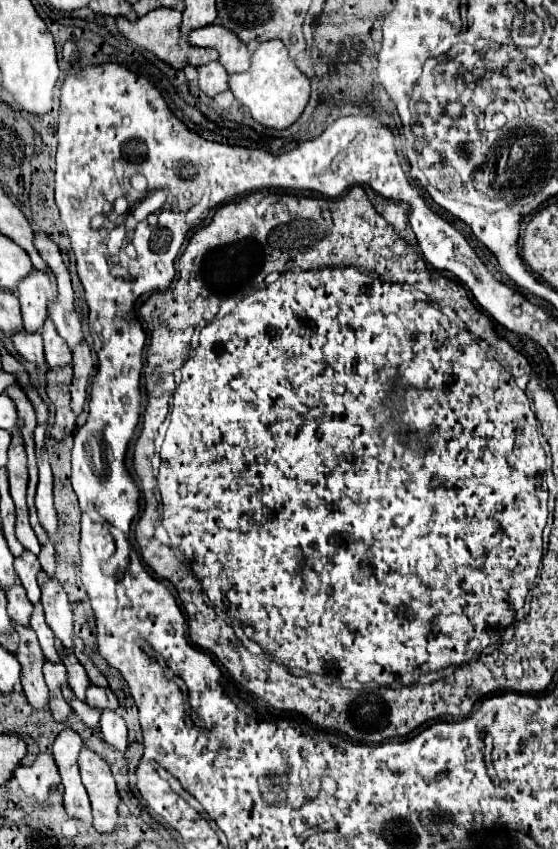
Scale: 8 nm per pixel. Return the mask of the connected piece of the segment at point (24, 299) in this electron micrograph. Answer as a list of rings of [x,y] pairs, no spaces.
[[[33,270],[23,284],[19,284],[19,302],[23,312],[25,330],[29,334],[39,332],[47,320],[47,304],[57,296],[57,282],[53,272]]]

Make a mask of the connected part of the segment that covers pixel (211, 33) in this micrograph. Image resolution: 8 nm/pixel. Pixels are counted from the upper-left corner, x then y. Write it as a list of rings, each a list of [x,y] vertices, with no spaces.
[[[211,24],[199,30],[193,30],[189,34],[189,44],[201,46],[201,48],[215,48],[219,52],[219,64],[229,74],[245,72],[249,68],[251,52],[233,32],[227,32],[227,28],[219,24]]]

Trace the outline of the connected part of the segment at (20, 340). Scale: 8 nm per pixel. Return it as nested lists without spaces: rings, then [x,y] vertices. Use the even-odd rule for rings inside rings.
[[[19,332],[19,336],[13,336],[13,344],[15,350],[33,364],[45,364],[45,356],[43,356],[43,340],[41,334],[35,336],[27,336],[27,332]]]

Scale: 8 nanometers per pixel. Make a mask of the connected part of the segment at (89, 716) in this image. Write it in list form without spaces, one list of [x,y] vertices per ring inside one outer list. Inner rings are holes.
[[[69,686],[63,688],[63,698],[67,700],[67,704],[73,708],[73,712],[83,720],[85,726],[89,726],[91,730],[97,730],[99,728],[99,718],[101,718],[101,712],[97,708],[91,708],[89,704],[85,702],[79,702],[75,700],[75,694],[71,692]]]

